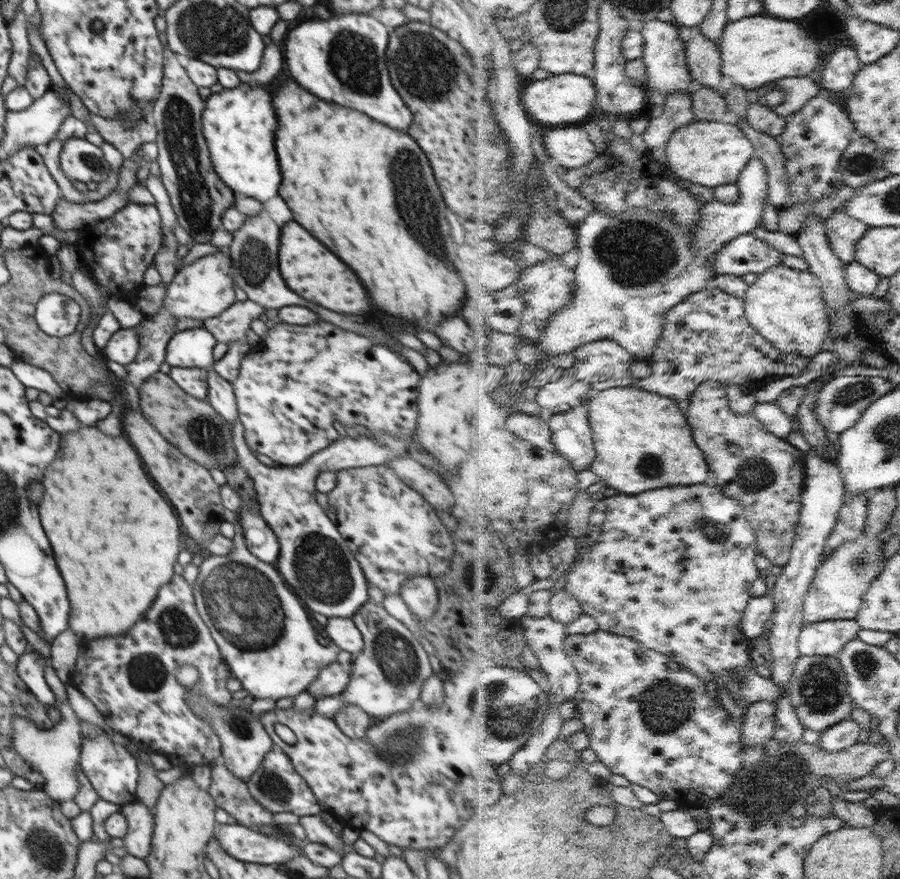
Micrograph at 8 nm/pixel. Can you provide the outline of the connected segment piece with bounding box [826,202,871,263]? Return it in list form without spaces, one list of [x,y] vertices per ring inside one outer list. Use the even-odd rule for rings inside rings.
[[[847,202],[841,204],[840,208],[826,220],[828,236],[832,248],[836,254],[846,263],[857,260],[858,243],[862,240],[871,226],[849,216]]]

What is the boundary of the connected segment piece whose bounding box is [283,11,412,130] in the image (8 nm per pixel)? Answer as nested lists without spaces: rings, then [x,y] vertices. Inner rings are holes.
[[[331,11],[327,20],[316,17],[287,31],[283,41],[283,59],[288,58],[290,74],[322,100],[352,106],[382,124],[404,130],[412,122],[412,114],[390,84],[384,60],[388,41],[386,27],[374,14]]]

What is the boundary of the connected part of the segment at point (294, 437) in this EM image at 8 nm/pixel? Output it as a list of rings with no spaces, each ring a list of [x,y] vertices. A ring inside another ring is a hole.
[[[275,320],[274,327],[266,330],[266,336],[257,346],[253,347],[242,359],[238,378],[231,382],[233,391],[235,392],[237,411],[239,412],[239,420],[244,426],[244,438],[246,444],[255,453],[260,452],[268,458],[272,458],[281,466],[297,467],[299,464],[306,462],[310,456],[318,451],[328,447],[334,441],[340,438],[334,422],[339,421],[345,426],[355,428],[356,424],[362,424],[372,433],[388,433],[396,435],[396,437],[412,437],[418,422],[418,387],[420,386],[421,376],[416,372],[414,367],[399,352],[387,346],[378,345],[371,342],[368,338],[354,332],[346,331],[334,324],[328,322],[320,322],[320,324],[312,324],[312,326],[291,325],[282,321]]]

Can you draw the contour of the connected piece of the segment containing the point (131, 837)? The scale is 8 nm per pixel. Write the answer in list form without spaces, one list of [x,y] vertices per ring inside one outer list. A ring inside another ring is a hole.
[[[140,800],[121,805],[122,814],[129,829],[123,838],[127,854],[146,859],[151,851],[151,840],[155,826],[154,809]]]

